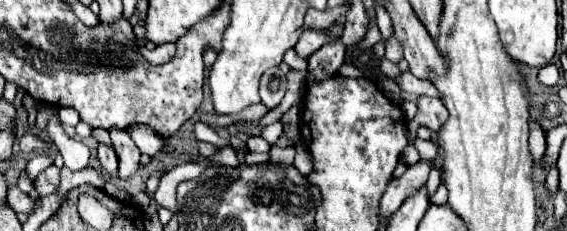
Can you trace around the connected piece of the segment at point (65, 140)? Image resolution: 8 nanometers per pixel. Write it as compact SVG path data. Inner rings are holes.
M53 114L49 124L47 124L47 134L51 136L51 140L57 144L65 166L69 170L83 170L89 164L89 148L83 142L75 142L73 138L69 138L63 128L59 126L59 116Z

